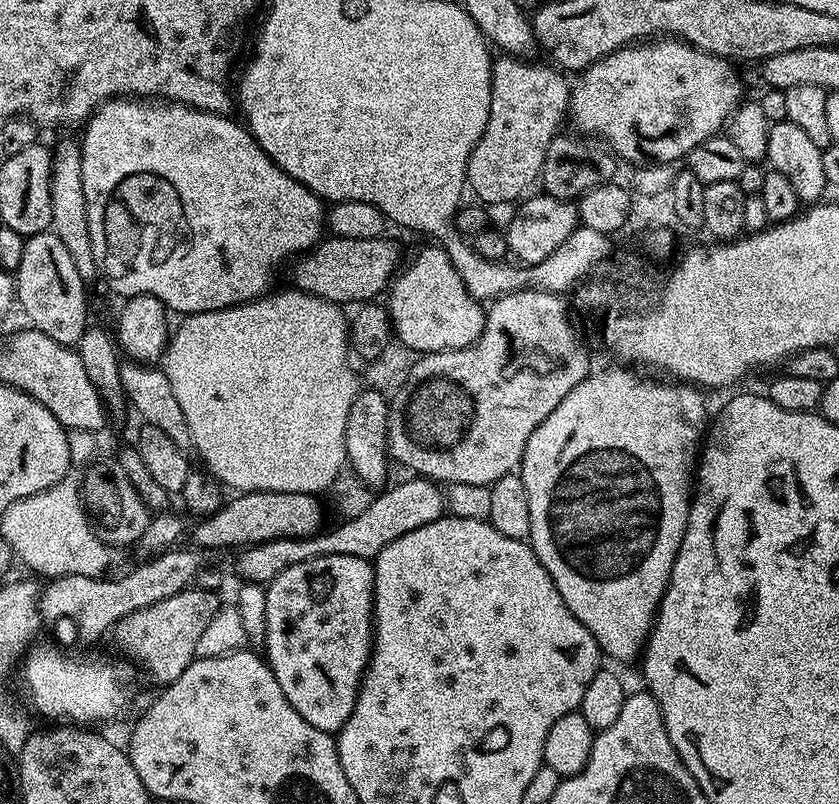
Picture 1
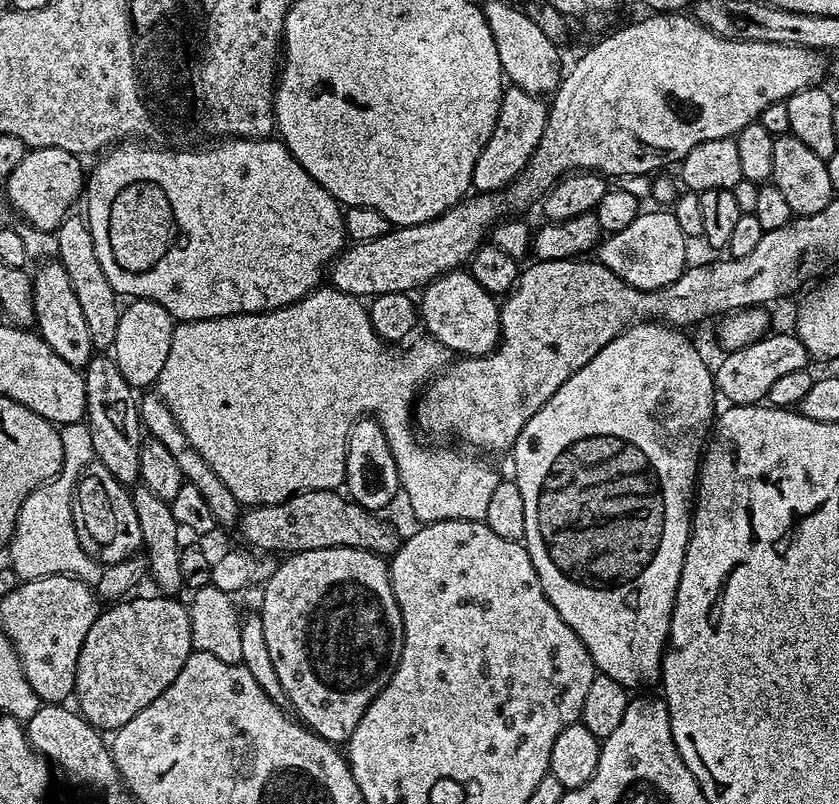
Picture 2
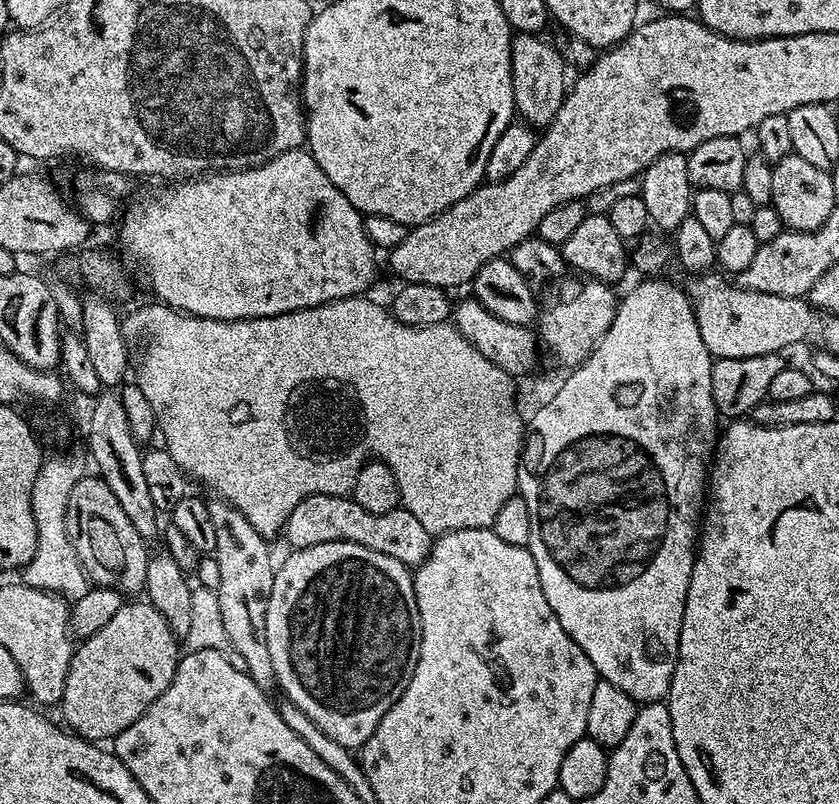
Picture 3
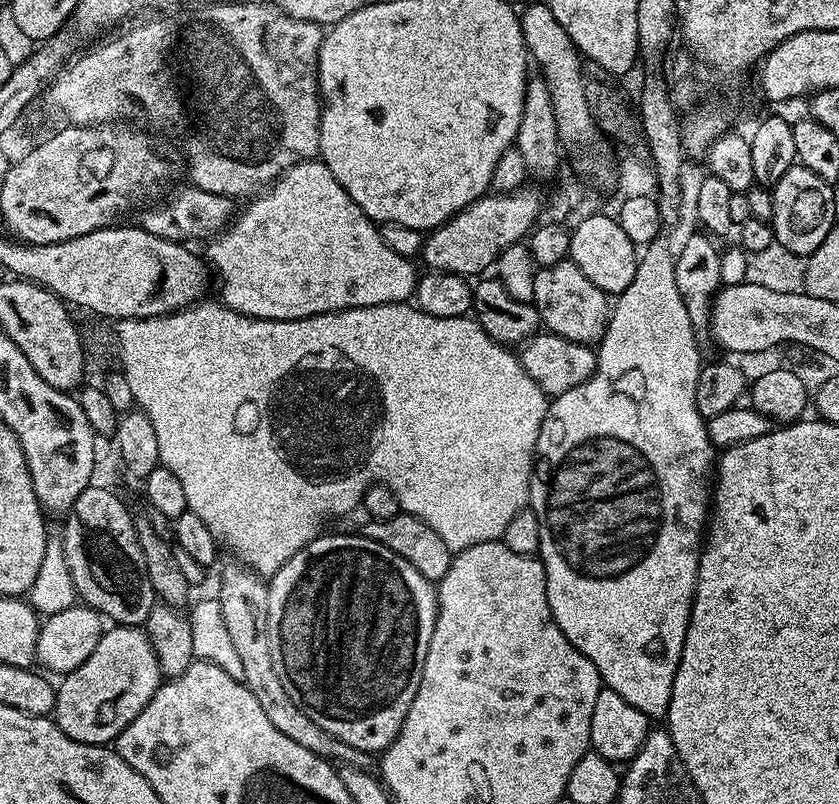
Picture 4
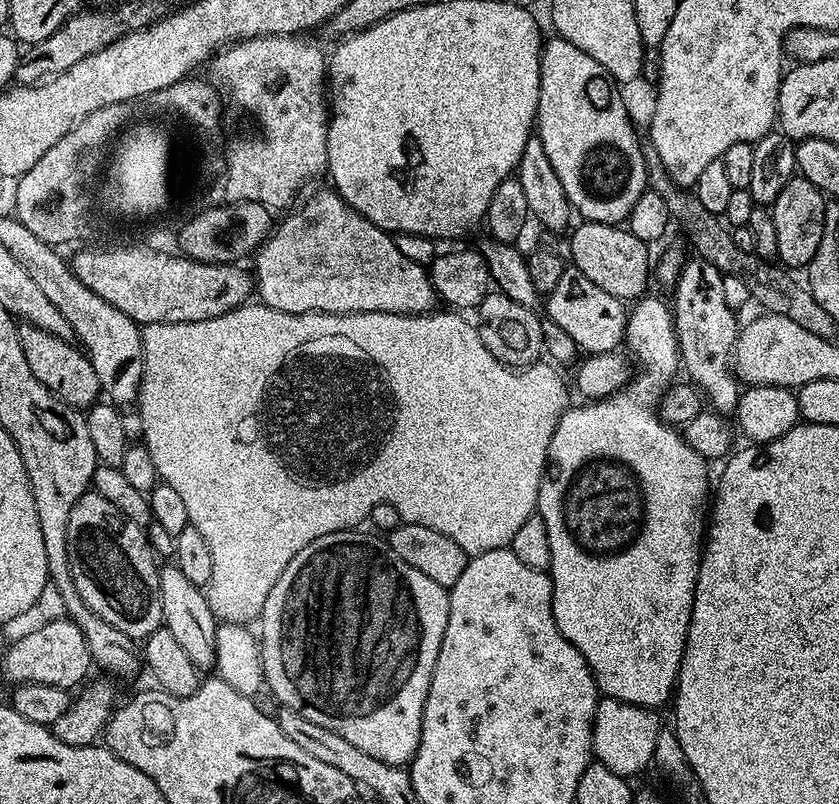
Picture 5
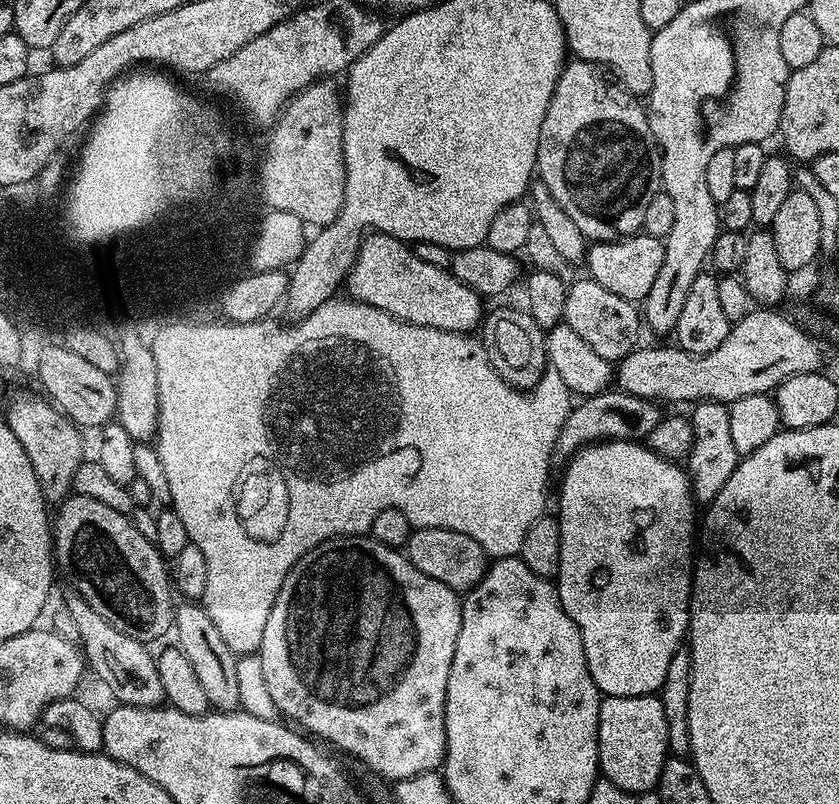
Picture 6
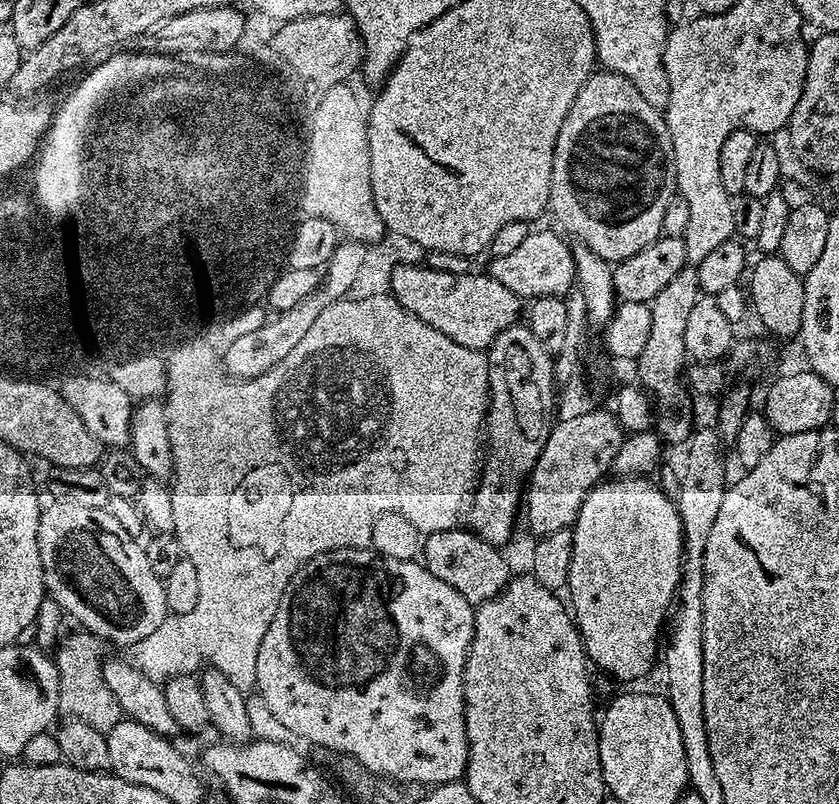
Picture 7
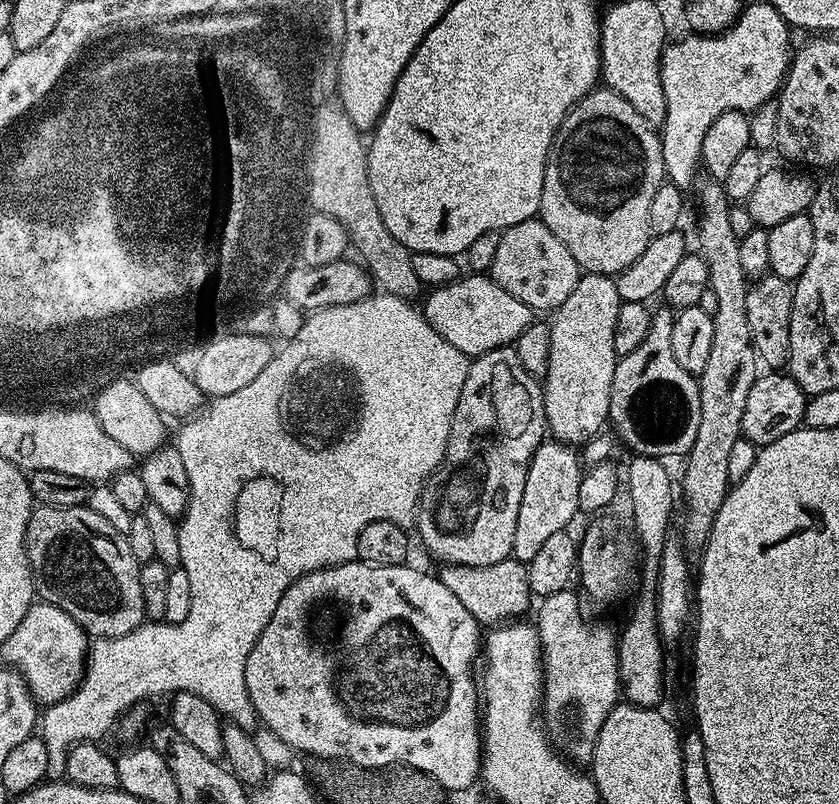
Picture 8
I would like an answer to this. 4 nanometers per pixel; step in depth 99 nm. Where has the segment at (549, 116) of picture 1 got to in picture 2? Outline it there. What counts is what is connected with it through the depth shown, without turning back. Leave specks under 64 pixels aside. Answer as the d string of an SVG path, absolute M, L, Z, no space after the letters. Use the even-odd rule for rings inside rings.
M513 86L505 87L494 134L490 134L490 142L482 146L478 162L474 162L472 188L477 193L503 192L508 185L516 181L530 162L538 142L542 142L547 121L548 104L539 95Z

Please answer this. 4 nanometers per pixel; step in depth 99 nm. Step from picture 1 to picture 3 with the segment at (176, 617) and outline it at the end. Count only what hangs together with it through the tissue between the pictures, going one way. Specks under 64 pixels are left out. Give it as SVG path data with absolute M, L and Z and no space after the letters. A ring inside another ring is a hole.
M126 602L94 634L75 645L58 711L75 735L93 742L111 741L168 689L182 655L178 638L153 604Z

